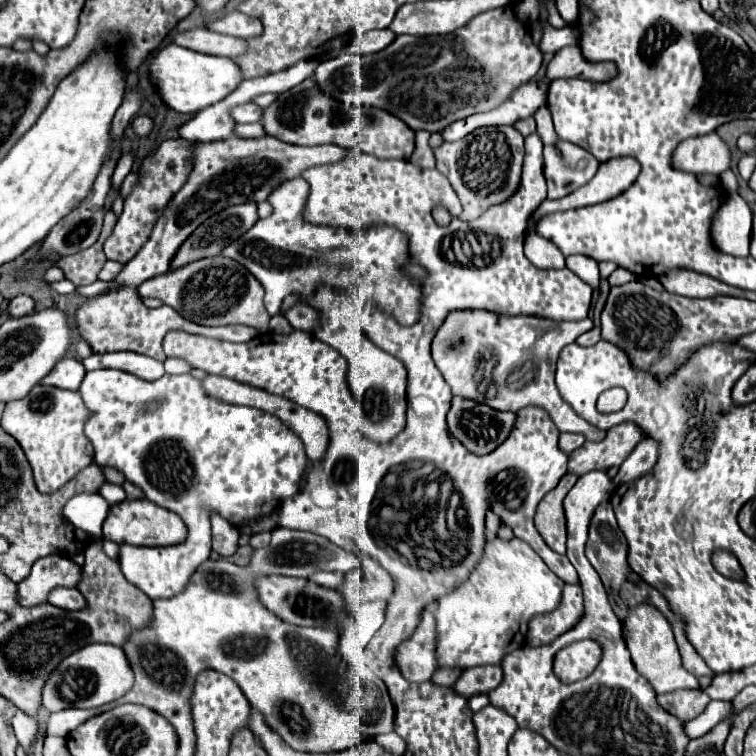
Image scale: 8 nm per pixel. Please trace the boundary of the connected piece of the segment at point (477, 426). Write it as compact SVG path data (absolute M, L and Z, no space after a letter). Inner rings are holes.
M453 397L451 409L447 413L449 433L475 455L487 455L497 445L501 445L509 437L513 423L515 423L515 413L501 413L483 403L477 403L473 399L463 399L463 397Z

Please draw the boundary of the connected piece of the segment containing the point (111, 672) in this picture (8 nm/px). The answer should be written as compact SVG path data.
M91 643L65 657L53 669L47 683L43 685L41 697L43 697L43 707L49 713L69 707L89 709L89 707L101 707L105 703L123 697L131 689L131 685L133 685L133 673L131 667L127 665L127 657L123 657L123 649L107 643Z

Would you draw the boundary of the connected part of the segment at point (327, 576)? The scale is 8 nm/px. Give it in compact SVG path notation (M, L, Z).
M319 571L319 573L313 573L309 579L315 581L317 585L321 585L321 587L335 589L335 585L339 585L339 581L343 581L343 573L327 573L327 571Z

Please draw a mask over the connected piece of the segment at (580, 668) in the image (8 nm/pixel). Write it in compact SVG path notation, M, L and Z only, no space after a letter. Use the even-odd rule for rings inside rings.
M579 641L561 649L555 657L555 675L561 681L579 681L593 673L599 663L601 647L595 641Z

